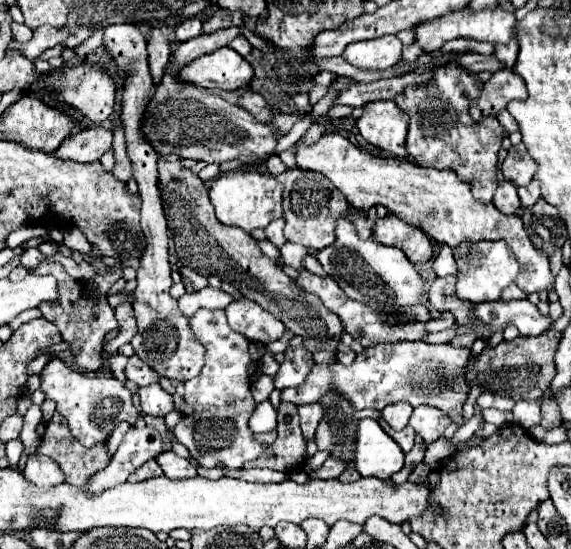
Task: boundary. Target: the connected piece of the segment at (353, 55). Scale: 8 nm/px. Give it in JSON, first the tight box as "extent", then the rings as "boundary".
{"extent":[343,36,403,70],"boundary":[[[381,36],[349,44],[343,58],[361,70],[387,70],[399,62],[401,48],[403,44],[397,36]]]}

